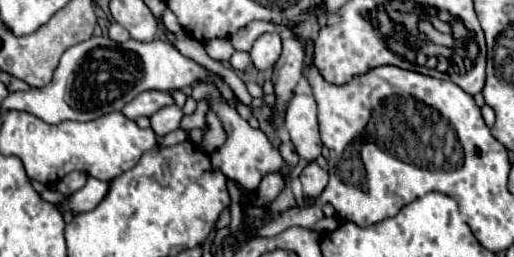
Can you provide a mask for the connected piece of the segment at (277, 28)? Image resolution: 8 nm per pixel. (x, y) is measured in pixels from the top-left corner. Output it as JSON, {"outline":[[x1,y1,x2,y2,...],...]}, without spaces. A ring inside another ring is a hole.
{"outline":[[250,22,248,26,240,28,240,30,230,38,230,42,232,42,232,46,234,46,236,50,248,52,260,34,264,34,264,32,282,32,282,30,286,30,286,26,282,26,282,24]]}

